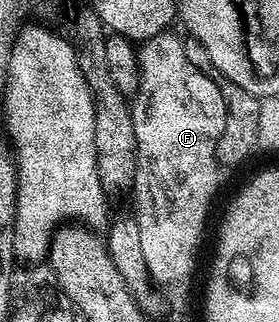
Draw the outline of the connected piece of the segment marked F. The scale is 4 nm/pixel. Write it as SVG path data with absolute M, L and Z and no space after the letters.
M174 32L158 34L141 43L138 66L142 76L137 94L132 98L132 120L136 128L138 163L132 193L132 211L140 226L141 249L147 275L153 278L178 278L186 270L196 270L198 245L206 230L210 201L218 190L220 167L216 157L218 141L226 123L226 105L220 88L184 52L184 41Z

